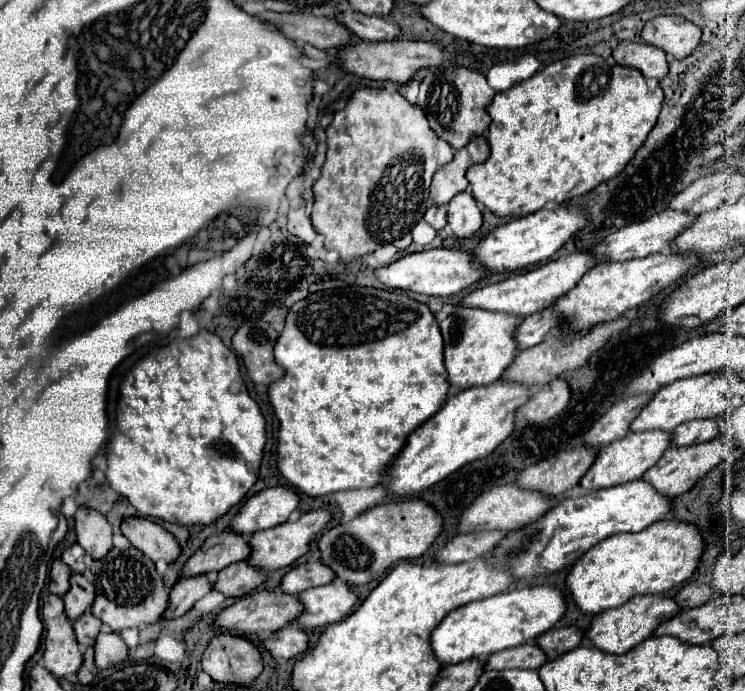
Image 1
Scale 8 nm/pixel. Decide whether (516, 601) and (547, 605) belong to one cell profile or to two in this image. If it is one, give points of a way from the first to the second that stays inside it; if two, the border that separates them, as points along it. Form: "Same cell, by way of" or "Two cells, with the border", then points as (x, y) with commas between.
Same cell, by way of (531, 599)

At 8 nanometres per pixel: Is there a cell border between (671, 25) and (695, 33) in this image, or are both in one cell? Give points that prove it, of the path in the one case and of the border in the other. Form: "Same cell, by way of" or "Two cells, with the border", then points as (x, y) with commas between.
Same cell, by way of (682, 31)

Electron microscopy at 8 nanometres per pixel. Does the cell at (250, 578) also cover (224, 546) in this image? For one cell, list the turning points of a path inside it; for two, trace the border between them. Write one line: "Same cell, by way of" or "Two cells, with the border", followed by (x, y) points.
Two cells, with the border (213, 579), (213, 577), (215, 577), (219, 571), (225, 569), (225, 567), (228, 567), (233, 563), (238, 563), (239, 561), (246, 560)

